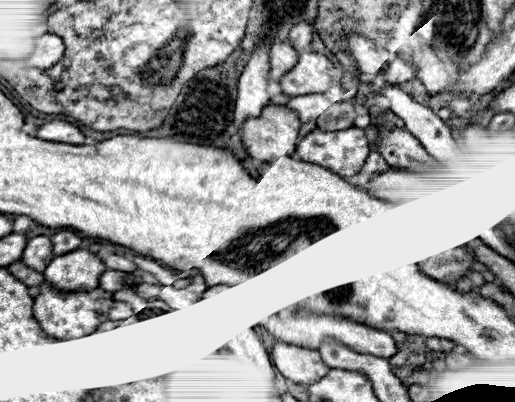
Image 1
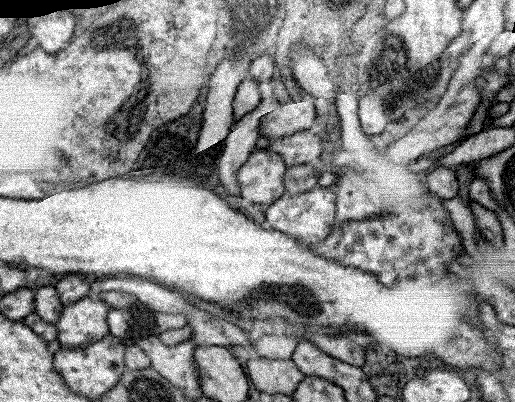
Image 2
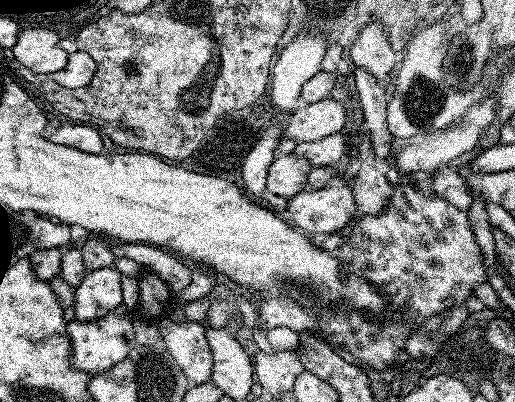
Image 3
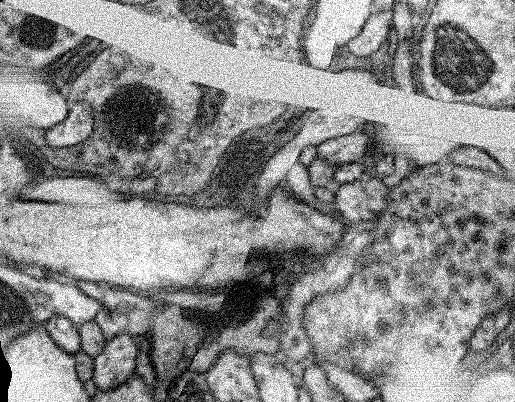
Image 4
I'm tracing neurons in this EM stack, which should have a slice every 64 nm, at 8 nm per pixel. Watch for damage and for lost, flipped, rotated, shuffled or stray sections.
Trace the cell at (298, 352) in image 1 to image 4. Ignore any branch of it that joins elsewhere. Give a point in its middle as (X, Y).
(329, 401)

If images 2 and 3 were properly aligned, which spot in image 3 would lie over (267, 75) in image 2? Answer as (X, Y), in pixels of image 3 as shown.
(333, 72)

